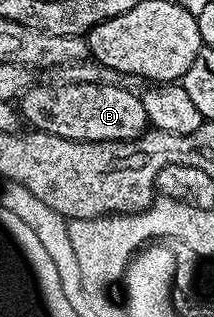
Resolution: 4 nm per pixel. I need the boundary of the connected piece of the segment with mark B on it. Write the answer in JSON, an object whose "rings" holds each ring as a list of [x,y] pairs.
{"rings":[[[111,80],[104,82],[64,82],[59,86],[32,85],[23,91],[17,102],[17,110],[28,127],[44,130],[46,134],[61,136],[74,142],[130,142],[148,129],[149,123],[143,99],[138,93],[114,86]]]}

